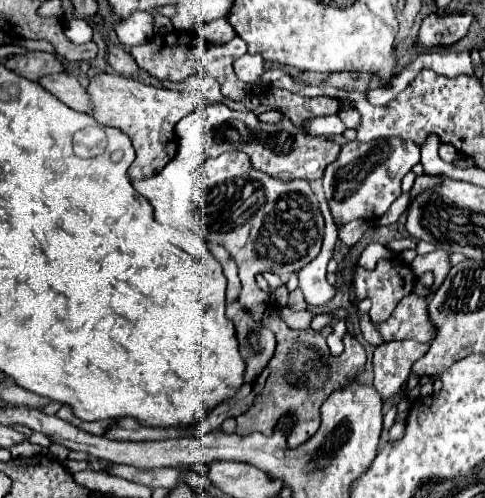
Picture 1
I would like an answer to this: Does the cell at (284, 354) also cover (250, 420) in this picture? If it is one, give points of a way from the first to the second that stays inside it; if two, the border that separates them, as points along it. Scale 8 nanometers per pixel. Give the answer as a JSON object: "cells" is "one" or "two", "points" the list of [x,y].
{"cells":"one","points":[[268,387]]}

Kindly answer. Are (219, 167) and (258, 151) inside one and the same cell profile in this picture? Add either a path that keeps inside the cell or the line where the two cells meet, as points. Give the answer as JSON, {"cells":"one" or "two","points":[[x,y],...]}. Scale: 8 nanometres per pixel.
{"cells":"two","points":[[215,158],[227,151],[240,151],[249,156],[253,169],[266,173],[275,179],[279,179],[279,181],[304,179],[310,182]]}

